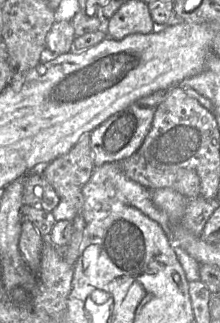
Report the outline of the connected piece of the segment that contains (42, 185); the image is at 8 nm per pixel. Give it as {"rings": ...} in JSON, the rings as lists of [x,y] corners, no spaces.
{"rings":[[[30,172],[24,175],[23,203],[51,212],[59,204],[58,196],[41,173]]]}

